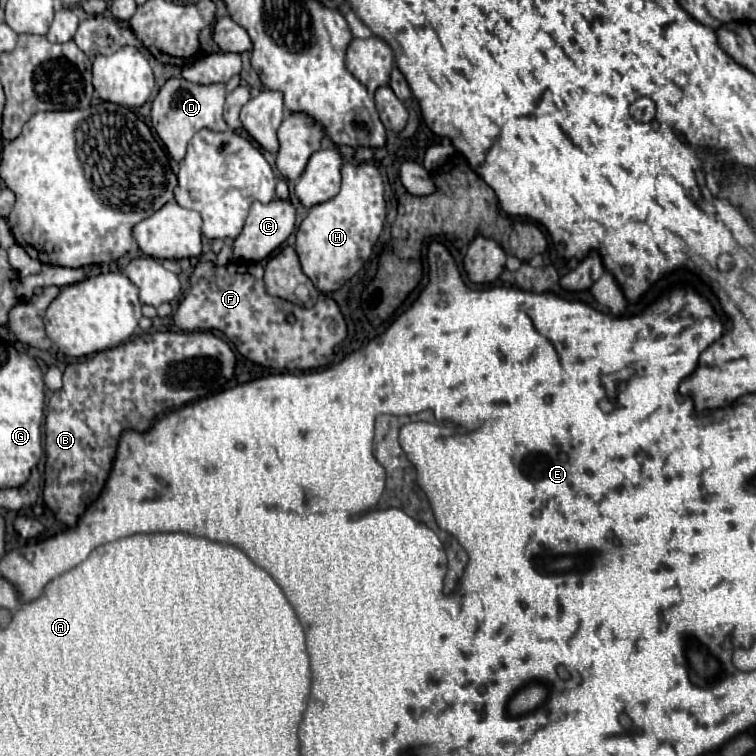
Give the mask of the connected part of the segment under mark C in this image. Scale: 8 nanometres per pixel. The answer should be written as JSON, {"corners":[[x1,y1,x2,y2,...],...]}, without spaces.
{"corners":[[273,200,269,204,253,202,251,210,249,210,249,216,245,220,243,232,233,242,233,260,261,262,275,248,279,248,289,238,289,234,293,230,295,230,295,208,291,206,291,202,283,202,283,200]]}

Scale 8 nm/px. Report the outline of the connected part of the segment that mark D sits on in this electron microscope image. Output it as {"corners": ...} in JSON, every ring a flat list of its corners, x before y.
{"corners":[[171,78,171,80,165,82,165,86,159,90,157,98,153,100,151,124,153,124,155,132,157,132,157,136,161,138,161,142,165,144,169,156,175,162,181,162,185,158,187,142,193,138,195,132,199,132,203,128,215,130,215,132,227,130,227,124,223,120,225,96,227,94,225,94,223,84,201,86,201,84,187,82,183,78]]}

